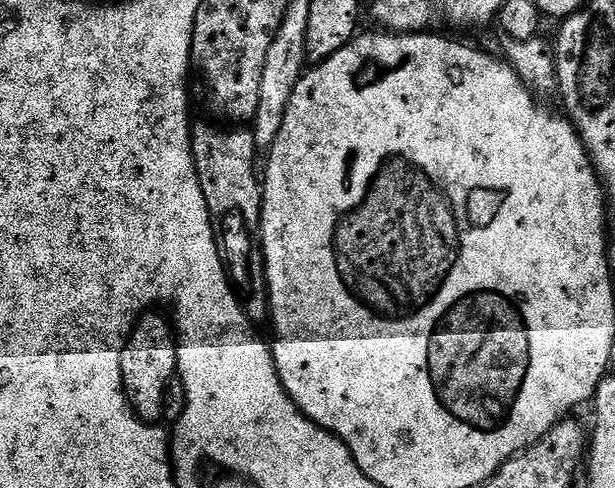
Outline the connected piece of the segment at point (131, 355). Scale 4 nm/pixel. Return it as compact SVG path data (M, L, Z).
M146 314L133 327L121 355L121 369L126 382L131 382L133 411L146 422L164 421L165 399L171 382L178 379L177 338L174 325L165 316Z

